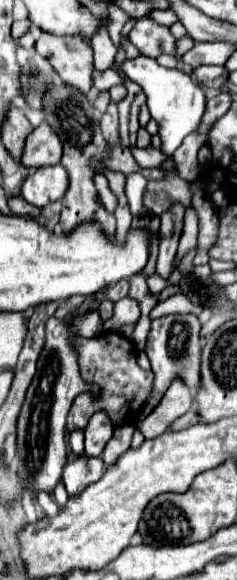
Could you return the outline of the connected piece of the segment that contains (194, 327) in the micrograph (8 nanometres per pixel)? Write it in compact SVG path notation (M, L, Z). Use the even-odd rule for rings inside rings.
M168 315L168 317L152 319L146 353L152 363L152 371L154 371L156 379L154 379L154 393L148 399L148 403L144 405L144 409L140 411L138 419L144 419L160 403L160 399L164 397L164 393L174 377L180 375L190 389L200 387L200 337L198 337L198 333L200 333L200 321L194 315Z

